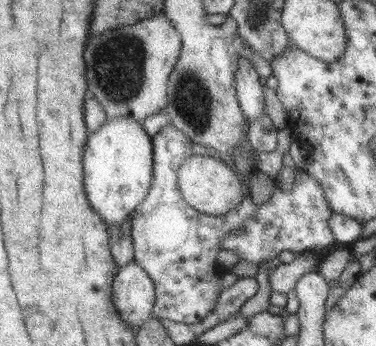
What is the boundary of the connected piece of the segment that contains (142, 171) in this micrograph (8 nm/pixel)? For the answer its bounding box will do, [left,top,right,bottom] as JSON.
[83,116,153,232]

